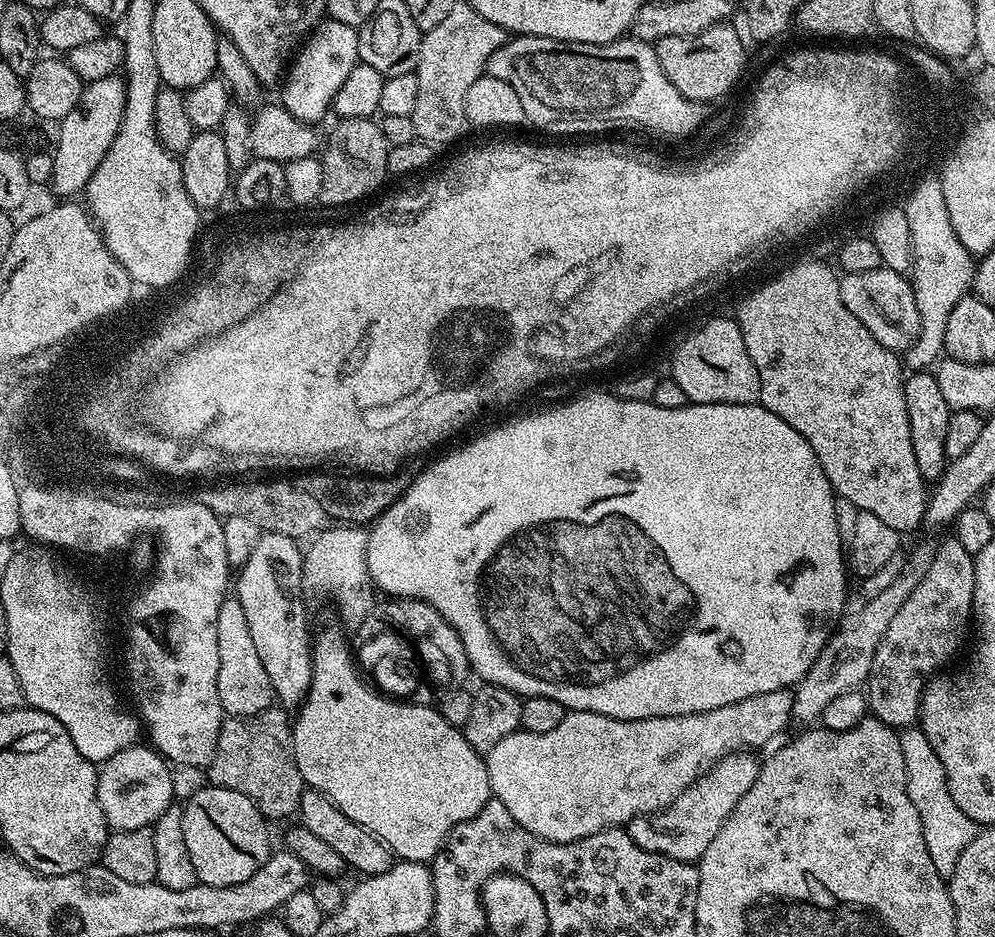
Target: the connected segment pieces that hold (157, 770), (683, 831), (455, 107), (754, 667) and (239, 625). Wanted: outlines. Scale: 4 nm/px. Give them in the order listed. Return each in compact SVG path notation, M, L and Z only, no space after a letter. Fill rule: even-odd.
M133 746L122 750L105 760L98 768L96 800L102 806L102 814L109 829L117 832L151 828L156 819L174 803L173 769L169 761L151 746L140 747Z
M747 751L733 752L731 756L724 756L713 764L711 768L701 772L699 778L685 790L679 798L668 808L661 808L646 816L634 817L626 831L642 850L669 856L675 860L689 862L699 861L700 855L714 842L714 834L722 830L726 818L738 806L742 794L754 786L754 778L758 778L760 764L755 755Z
M458 2L434 26L434 30L420 37L416 77L418 78L418 97L414 112L409 116L415 137L433 146L446 144L457 138L462 126L465 127L464 95L478 77L485 75L490 54L498 46L506 43L504 29L486 22L474 6Z
M611 391L592 392L589 396L580 396L569 404L560 404L549 412L536 412L533 416L524 416L521 420L512 420L501 428L492 428L485 436L469 442L465 448L436 460L421 476L417 475L412 485L401 494L398 502L390 506L371 525L368 532L368 573L373 585L381 593L392 598L421 600L434 610L462 638L462 646L468 655L471 671L481 676L484 684L497 684L523 698L526 696L545 696L554 698L554 702L562 702L565 710L573 712L593 712L606 714L619 720L641 720L655 716L681 716L682 714L698 714L706 710L718 710L718 706L730 706L734 702L742 702L742 698L754 698L754 694L768 694L770 690L779 688L788 690L800 683L801 678L810 670L810 666L818 658L818 654L826 646L828 637L837 627L838 621L845 615L844 603L848 600L848 576L844 573L846 566L846 540L838 530L836 517L837 497L834 495L830 482L814 454L810 450L810 442L794 430L794 426L786 426L778 414L770 414L758 402L755 404L694 404L686 403L678 410L666 410L651 400L626 400Z
M234 598L224 600L222 610L218 610L218 698L229 717L253 716L266 711L274 704L270 678L266 678L262 658L258 658L258 650L254 650L254 642L246 626L246 613L242 611L242 606Z

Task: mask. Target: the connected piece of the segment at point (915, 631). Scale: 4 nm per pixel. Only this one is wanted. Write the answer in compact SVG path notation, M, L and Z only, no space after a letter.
M952 546L949 552L940 550L934 559L934 566L918 582L914 594L906 598L906 603L898 609L898 614L890 621L890 630L882 638L878 650L874 654L874 662L870 666L870 674L866 681L868 711L871 715L886 722L889 728L903 730L917 723L920 714L920 699L924 693L926 681L937 675L948 664L948 659L956 652L964 631L970 628L970 613L974 602L974 566L975 559L966 550Z

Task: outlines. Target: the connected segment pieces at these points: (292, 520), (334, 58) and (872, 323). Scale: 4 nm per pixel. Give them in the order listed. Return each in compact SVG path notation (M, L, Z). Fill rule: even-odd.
M265 480L260 484L254 484L250 491L246 486L237 482L214 487L204 486L197 489L192 498L196 504L206 506L218 517L246 518L252 525L260 528L259 530L282 533L295 540L302 539L302 536L306 538L317 532L324 532L332 526L332 521L326 514L326 510L322 509L322 506L310 494L306 494L291 481L271 481L274 480Z
M331 18L321 19L295 53L294 63L287 69L282 80L284 93L278 97L279 103L302 123L315 125L316 120L322 119L326 114L329 115L332 100L338 94L338 90L342 90L342 82L346 82L350 70L354 70L356 63L358 63L357 29L351 24L343 24Z
M886 267L875 268L868 273L854 273L852 275L841 275L839 277L840 293L842 302L846 302L846 310L882 342L890 351L897 354L903 354L908 351L908 347L914 343L920 333L920 319L918 318L918 302L914 302L914 290L912 289L909 277L907 275L895 272Z

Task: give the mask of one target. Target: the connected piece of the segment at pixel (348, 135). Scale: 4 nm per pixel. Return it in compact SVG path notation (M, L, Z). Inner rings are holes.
M372 118L340 120L332 137L323 145L319 157L322 166L322 190L318 197L324 204L356 204L376 192L389 179L386 158L390 141L383 134L381 125Z

